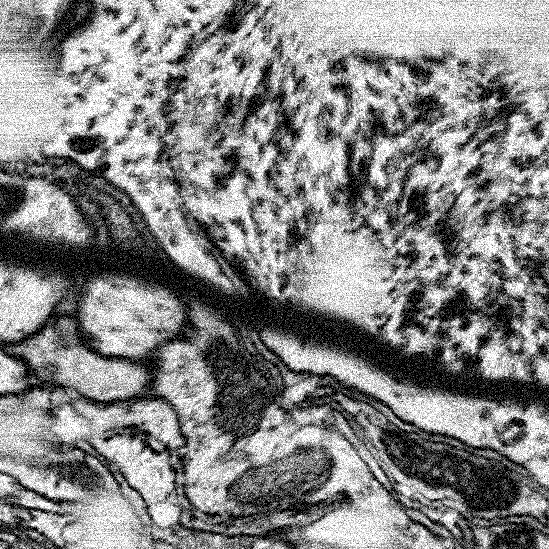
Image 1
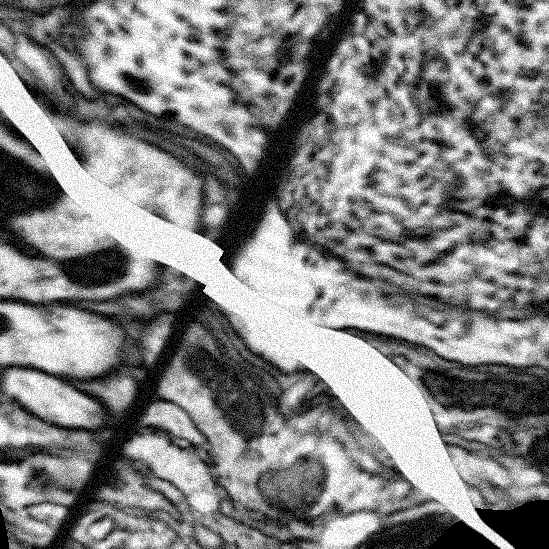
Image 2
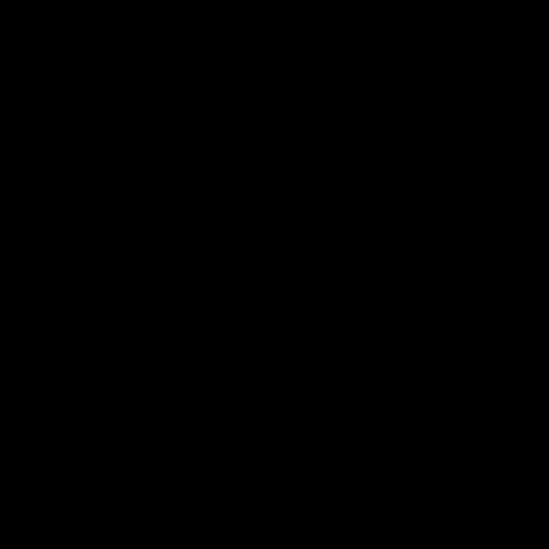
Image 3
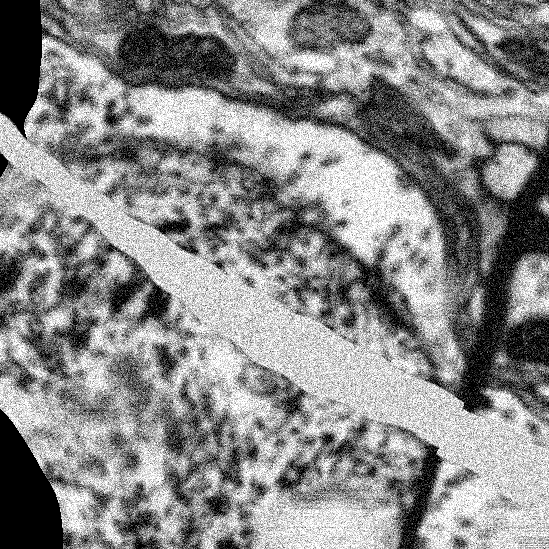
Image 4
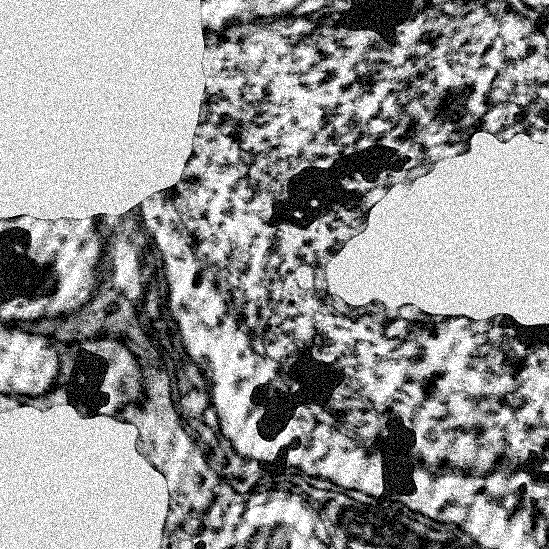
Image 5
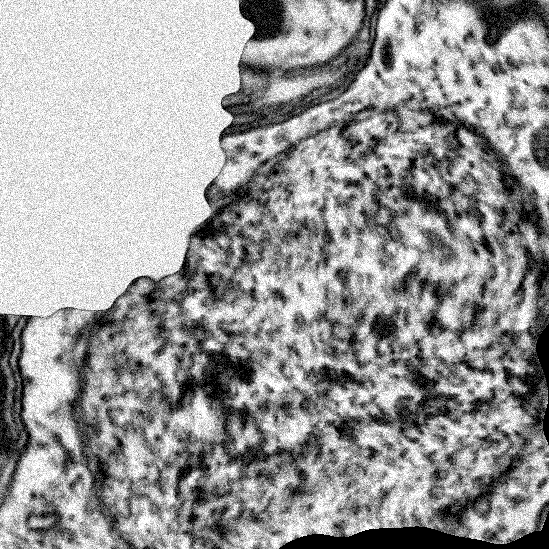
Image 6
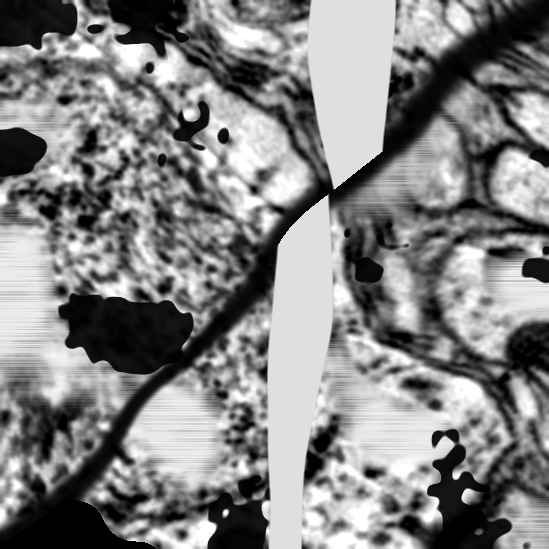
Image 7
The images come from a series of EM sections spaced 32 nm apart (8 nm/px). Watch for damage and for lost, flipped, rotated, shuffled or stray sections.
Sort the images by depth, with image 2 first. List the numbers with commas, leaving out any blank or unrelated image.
2, 1, 4, 6, 7, 5

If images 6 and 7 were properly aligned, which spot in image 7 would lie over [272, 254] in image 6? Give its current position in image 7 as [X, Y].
[205, 295]

